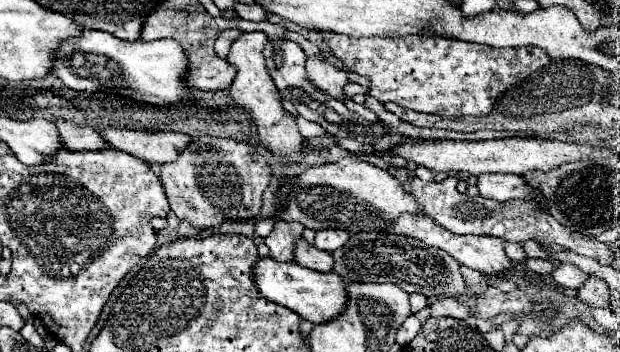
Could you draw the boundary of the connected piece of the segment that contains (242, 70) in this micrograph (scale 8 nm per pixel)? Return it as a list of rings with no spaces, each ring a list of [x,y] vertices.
[[[250,32],[250,34],[242,34],[242,38],[232,44],[228,62],[236,66],[238,74],[230,86],[230,96],[236,100],[236,104],[240,104],[250,114],[252,122],[256,124],[260,144],[274,156],[284,156],[278,158],[280,164],[304,164],[304,150],[302,150],[304,138],[298,132],[296,118],[282,108],[280,94],[276,92],[276,86],[272,84],[272,78],[268,76],[266,70],[266,62],[262,56],[262,48],[266,42],[268,38],[264,32]]]

